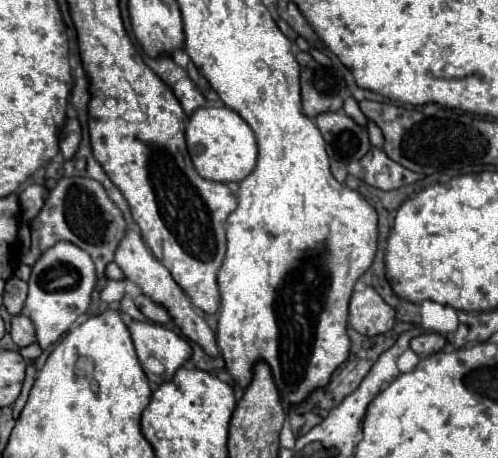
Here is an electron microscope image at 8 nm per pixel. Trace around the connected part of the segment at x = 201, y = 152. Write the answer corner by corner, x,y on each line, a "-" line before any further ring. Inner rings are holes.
200,107
196,109
186,125
188,153
196,171
204,179
220,183
240,183
256,167
258,145
250,125
228,107

